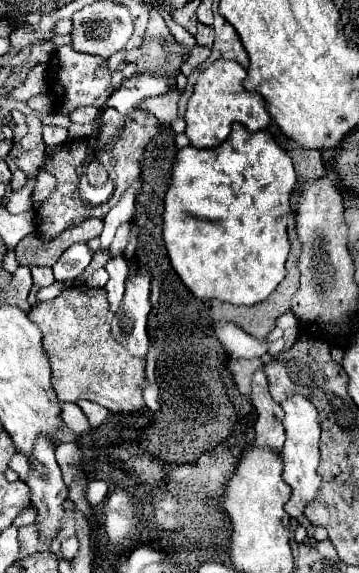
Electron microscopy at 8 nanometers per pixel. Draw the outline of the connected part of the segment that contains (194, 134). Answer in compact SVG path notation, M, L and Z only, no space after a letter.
M216 60L204 72L200 72L184 114L186 134L192 146L196 148L220 146L228 138L232 122L242 122L248 130L266 130L270 122L266 100L260 94L246 92L242 86L244 78L246 70L232 60Z

